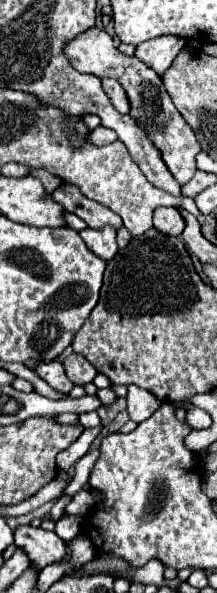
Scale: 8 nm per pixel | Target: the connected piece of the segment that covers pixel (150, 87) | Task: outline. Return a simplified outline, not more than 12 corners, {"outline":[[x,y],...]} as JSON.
{"outline":[[104,29],[66,45],[76,71],[120,81],[130,115],[180,185],[196,173],[194,131],[162,79]]}

